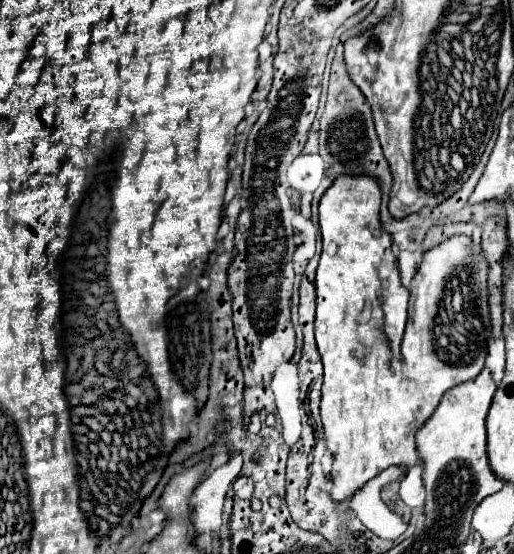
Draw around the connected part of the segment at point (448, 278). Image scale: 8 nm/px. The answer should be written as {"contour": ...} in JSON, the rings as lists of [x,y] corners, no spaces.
{"contour":[[[341,175],[333,181],[333,185],[323,193],[321,201],[319,201],[319,225],[321,225],[321,237],[323,237],[323,253],[321,253],[321,261],[317,267],[317,317],[315,317],[315,339],[317,339],[317,349],[321,353],[323,359],[323,367],[325,367],[325,377],[323,377],[323,397],[321,397],[321,421],[325,423],[325,441],[327,447],[331,449],[331,453],[335,455],[333,461],[333,489],[331,489],[331,497],[335,501],[347,501],[353,497],[353,493],[363,487],[371,477],[375,477],[379,471],[391,467],[391,465],[403,465],[403,467],[411,467],[415,463],[417,457],[417,443],[415,443],[415,431],[431,417],[431,413],[435,411],[435,407],[439,405],[443,393],[459,383],[471,381],[475,379],[485,363],[487,357],[487,345],[491,339],[491,317],[489,317],[489,303],[487,303],[487,275],[489,275],[489,265],[487,259],[483,255],[483,251],[475,253],[473,251],[473,241],[467,235],[453,235],[447,237],[445,241],[441,241],[439,245],[431,247],[429,251],[423,253],[421,263],[411,279],[411,297],[409,297],[409,317],[407,317],[407,327],[405,327],[405,337],[401,343],[401,357],[403,357],[403,371],[411,371],[413,375],[407,373],[407,377],[401,377],[401,365],[395,369],[393,363],[393,351],[389,345],[389,337],[383,331],[383,323],[385,323],[385,305],[397,305],[397,297],[399,291],[409,291],[403,283],[401,283],[401,271],[397,267],[397,257],[393,255],[393,239],[391,235],[385,231],[381,219],[379,219],[379,207],[381,207],[381,183],[379,179],[371,179],[371,175]]]}

